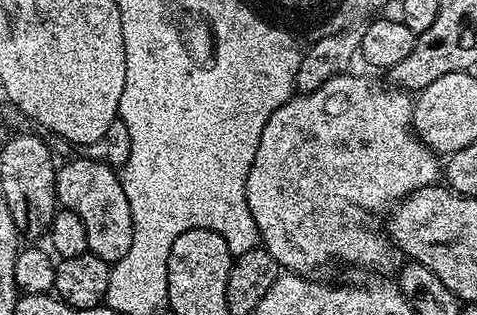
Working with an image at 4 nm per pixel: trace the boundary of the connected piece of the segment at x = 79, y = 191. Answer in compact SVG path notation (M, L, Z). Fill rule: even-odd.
M100 158L61 163L56 170L56 199L61 209L82 218L88 251L110 266L130 254L130 242L134 238L130 202L126 202L126 190L122 190L122 182L113 165Z

